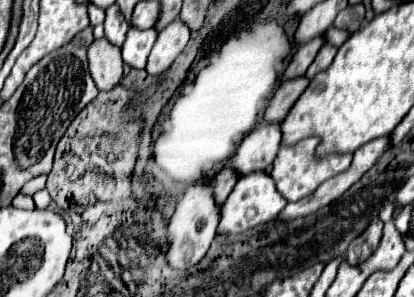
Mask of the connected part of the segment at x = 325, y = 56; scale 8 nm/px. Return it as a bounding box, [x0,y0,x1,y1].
[306,44,336,78]

